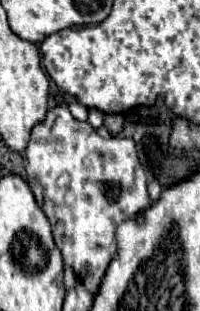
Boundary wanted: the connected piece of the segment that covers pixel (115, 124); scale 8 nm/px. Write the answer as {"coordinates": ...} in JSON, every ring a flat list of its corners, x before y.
{"coordinates":[[106,114,106,116,104,116,104,126,108,128,108,132,110,132,112,136,120,134,122,124,124,124,124,116,122,116,122,114]]}

